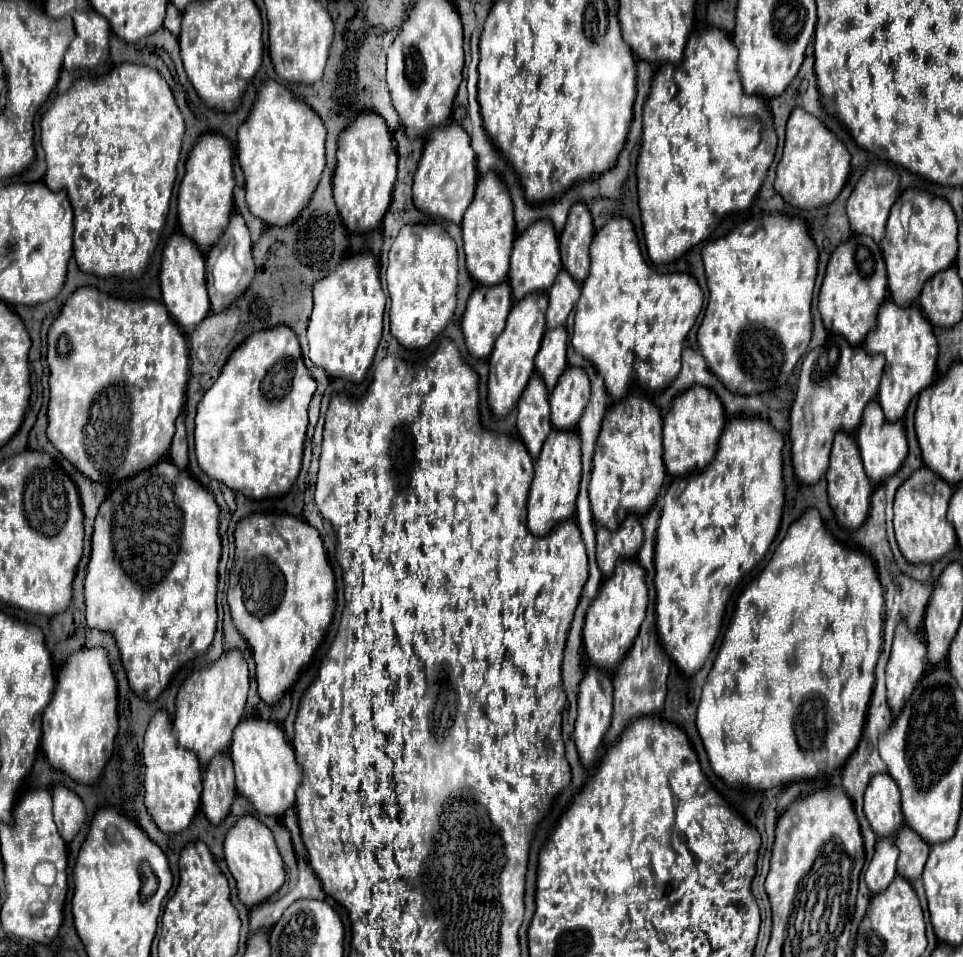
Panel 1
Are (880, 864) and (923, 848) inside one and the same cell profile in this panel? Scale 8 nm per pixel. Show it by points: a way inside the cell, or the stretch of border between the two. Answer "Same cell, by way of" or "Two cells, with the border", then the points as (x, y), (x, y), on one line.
Two cells, with the border (895, 837), (895, 843), (899, 850), (899, 858), (897, 859), (897, 875)

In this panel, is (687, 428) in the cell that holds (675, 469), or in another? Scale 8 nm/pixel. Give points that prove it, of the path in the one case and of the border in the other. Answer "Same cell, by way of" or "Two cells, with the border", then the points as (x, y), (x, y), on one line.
Same cell, by way of (679, 466)

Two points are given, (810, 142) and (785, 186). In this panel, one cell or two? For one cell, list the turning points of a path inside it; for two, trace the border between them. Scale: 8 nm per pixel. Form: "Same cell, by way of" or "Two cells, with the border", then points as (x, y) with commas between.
Same cell, by way of (795, 160)

